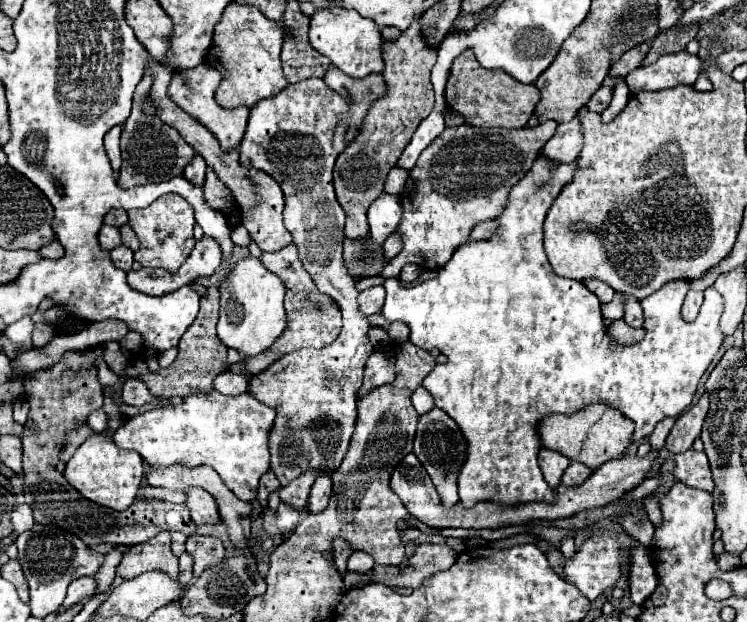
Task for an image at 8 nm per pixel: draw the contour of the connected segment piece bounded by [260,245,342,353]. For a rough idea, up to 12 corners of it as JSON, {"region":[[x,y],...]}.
{"region":[[296,247],[262,253],[282,279],[288,329],[270,349],[322,349],[342,329],[340,307],[316,293]]}

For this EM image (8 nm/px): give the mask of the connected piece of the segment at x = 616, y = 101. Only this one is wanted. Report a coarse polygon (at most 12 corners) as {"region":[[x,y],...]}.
{"region":[[616,79],[612,89],[612,103],[602,113],[604,121],[624,111],[630,89],[624,79]]}

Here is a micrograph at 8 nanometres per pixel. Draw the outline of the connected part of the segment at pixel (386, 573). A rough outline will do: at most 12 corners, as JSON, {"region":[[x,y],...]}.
{"region":[[418,545],[400,569],[374,565],[372,581],[416,589],[454,565],[448,545]]}

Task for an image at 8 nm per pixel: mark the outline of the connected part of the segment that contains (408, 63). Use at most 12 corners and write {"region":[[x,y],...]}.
{"region":[[418,19],[384,43],[386,97],[338,155],[346,237],[368,233],[416,127],[434,107]]}

